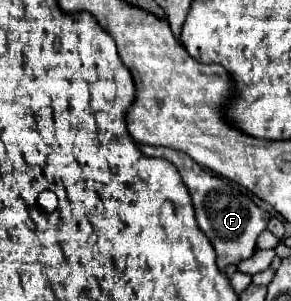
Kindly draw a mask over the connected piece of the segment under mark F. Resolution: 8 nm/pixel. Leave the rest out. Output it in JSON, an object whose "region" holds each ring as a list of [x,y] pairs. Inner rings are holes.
{"region":[[[138,144],[138,148],[146,156],[166,158],[168,162],[172,162],[178,168],[178,172],[192,196],[198,226],[208,236],[210,244],[216,250],[216,260],[218,260],[220,270],[224,270],[228,264],[240,264],[242,260],[250,258],[256,252],[256,238],[260,236],[262,230],[266,230],[270,214],[266,210],[262,210],[260,206],[256,206],[254,200],[240,186],[228,182],[222,176],[216,176],[214,172],[210,172],[206,168],[200,168],[184,152],[178,152],[172,148],[162,148],[162,146],[146,146],[146,144]]]}

